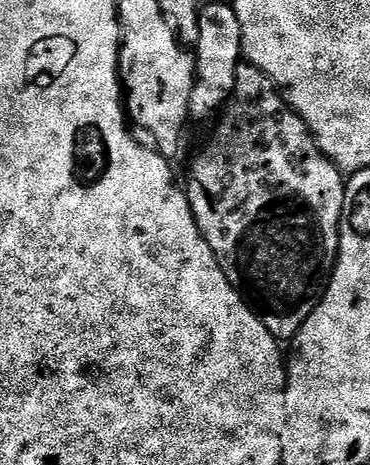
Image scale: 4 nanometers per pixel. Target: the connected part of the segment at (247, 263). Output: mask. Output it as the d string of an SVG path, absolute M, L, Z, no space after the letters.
M242 63L241 69L237 71L233 92L229 95L228 100L225 101L225 107L220 109L216 120L217 125L213 128L213 137L202 146L201 153L198 154L197 161L193 164L193 177L189 180L189 188L187 184L189 209L193 211L193 217L207 242L207 246L211 246L211 250L217 254L217 259L221 261L227 278L231 281L236 281L238 272L245 279L246 286L253 291L253 296L251 295L252 307L267 326L267 330L271 330L271 334L278 342L292 341L298 330L303 326L303 322L307 322L307 318L311 318L315 306L321 304L322 298L325 297L329 280L333 276L333 269L337 266L341 219L345 209L346 177L341 169L326 156L320 145L317 144L317 139L314 138L313 132L307 126L304 118L290 108L288 99L283 95L281 89L278 88L277 83L254 64Z

